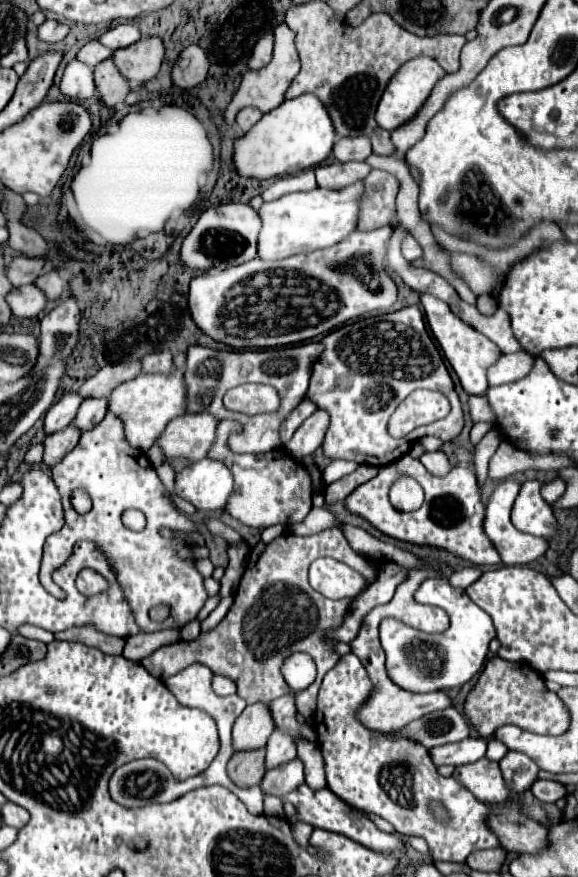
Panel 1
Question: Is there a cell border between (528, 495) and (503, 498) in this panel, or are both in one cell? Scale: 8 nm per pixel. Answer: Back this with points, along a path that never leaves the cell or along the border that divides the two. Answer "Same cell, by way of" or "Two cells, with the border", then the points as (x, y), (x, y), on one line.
Two cells, with the border (520, 481), (520, 491), (511, 512), (512, 523), (522, 533), (543, 537), (548, 541)

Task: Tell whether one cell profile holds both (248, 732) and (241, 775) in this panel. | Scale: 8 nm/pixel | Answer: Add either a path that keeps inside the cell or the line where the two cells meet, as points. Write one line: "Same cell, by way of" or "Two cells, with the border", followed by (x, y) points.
Two cells, with the border (235, 752), (253, 751), (256, 749), (265, 748)

